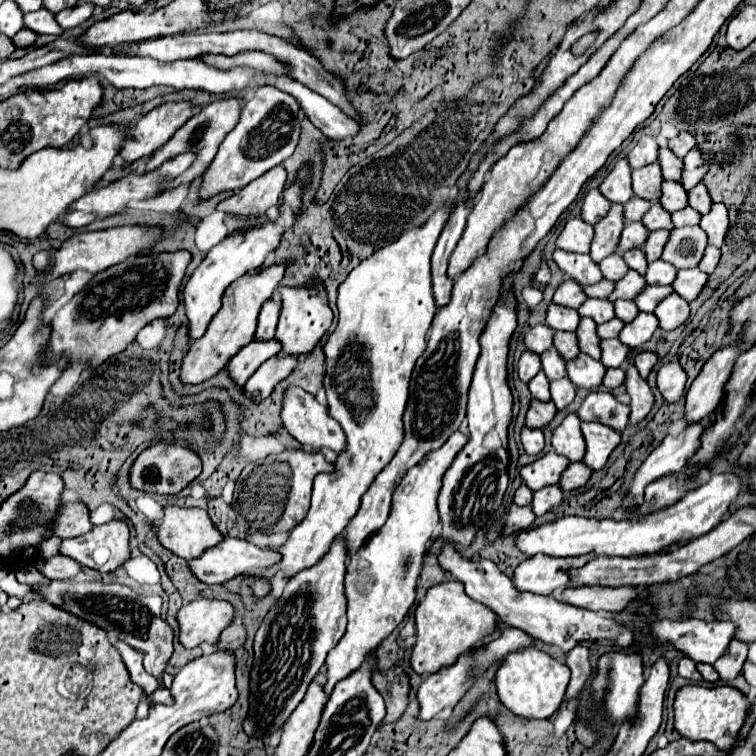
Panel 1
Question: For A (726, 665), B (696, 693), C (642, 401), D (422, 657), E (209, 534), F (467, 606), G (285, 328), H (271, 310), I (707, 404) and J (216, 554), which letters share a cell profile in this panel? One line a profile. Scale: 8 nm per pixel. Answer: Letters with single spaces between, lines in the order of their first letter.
A
B
C
D F
E
G
H
I
J

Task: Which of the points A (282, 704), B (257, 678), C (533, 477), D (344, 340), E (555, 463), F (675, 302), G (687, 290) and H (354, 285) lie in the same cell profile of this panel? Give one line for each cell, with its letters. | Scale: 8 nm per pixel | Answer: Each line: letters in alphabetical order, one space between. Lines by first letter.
A B
C E
D H
F
G

